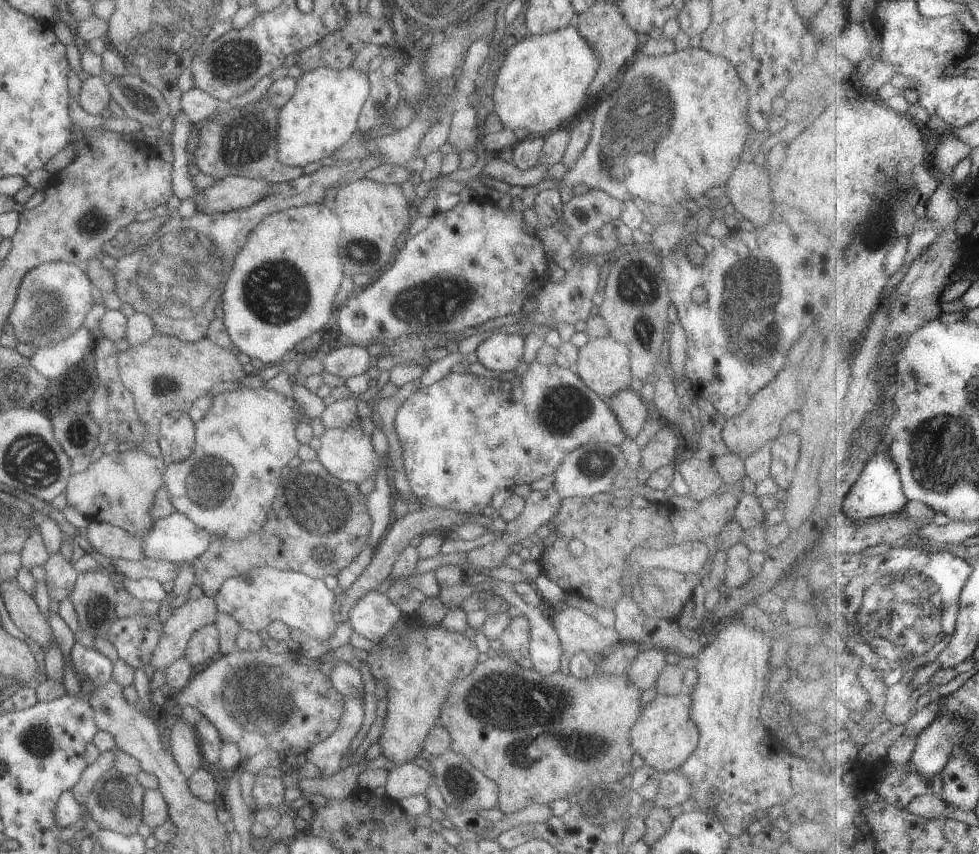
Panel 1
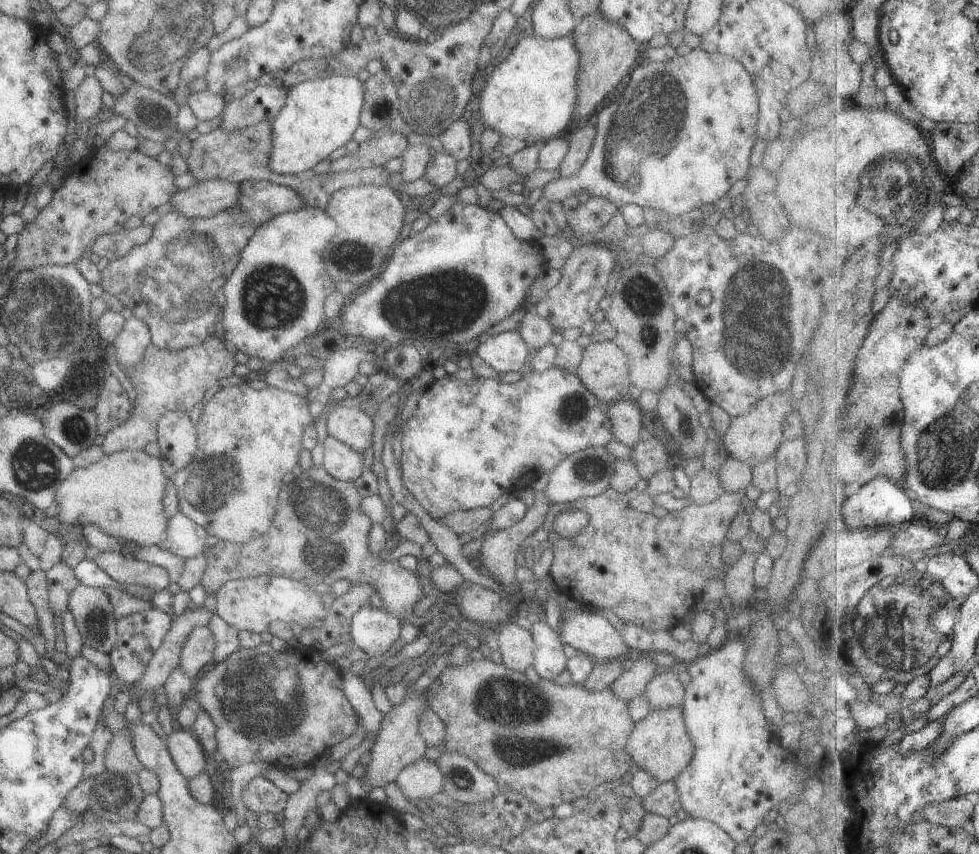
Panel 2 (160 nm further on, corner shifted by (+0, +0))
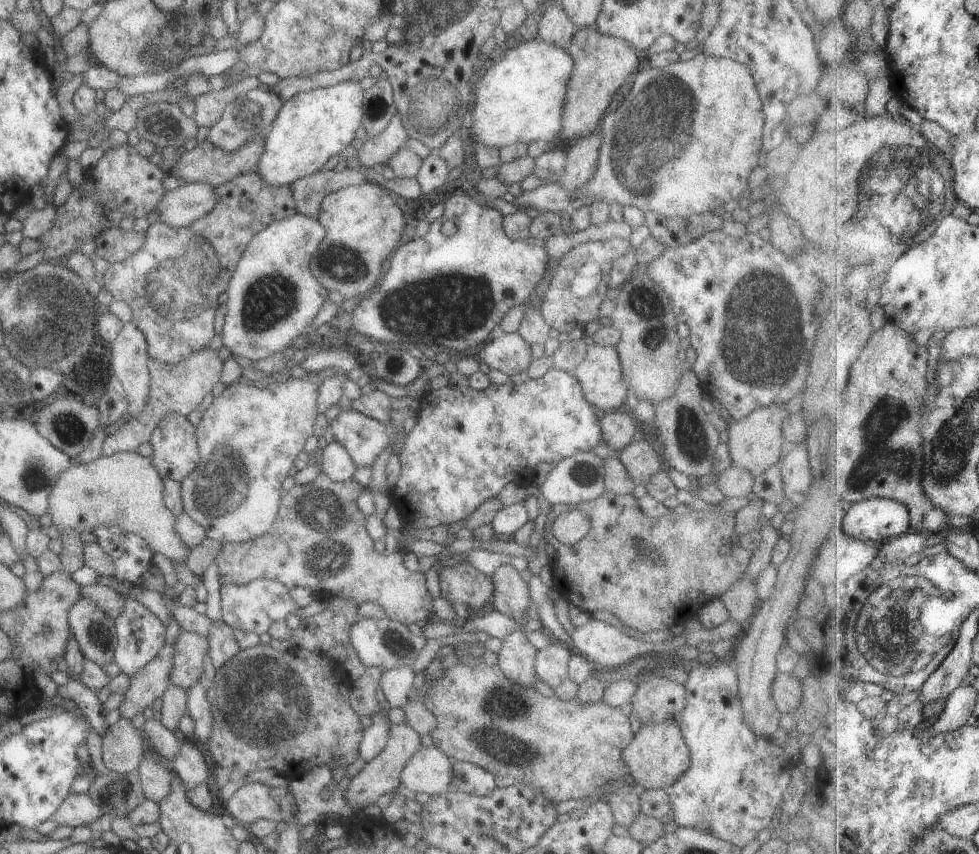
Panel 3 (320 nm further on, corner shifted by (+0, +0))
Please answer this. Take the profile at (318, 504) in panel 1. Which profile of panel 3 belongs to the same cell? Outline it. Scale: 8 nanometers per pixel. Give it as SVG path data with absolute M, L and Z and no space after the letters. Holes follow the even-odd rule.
M320 472L311 482L284 491L275 520L265 534L248 541L222 543L212 560L218 570L220 584L244 585L253 579L273 579L288 589L302 586L316 593L325 590L327 594L349 598L357 606L362 602L375 602L381 606L387 619L406 626L426 622L429 612L432 612L432 598L425 589L425 575L405 568L401 552L385 555L369 538L363 526L365 517L356 505L356 498L364 490L353 479L333 482Z

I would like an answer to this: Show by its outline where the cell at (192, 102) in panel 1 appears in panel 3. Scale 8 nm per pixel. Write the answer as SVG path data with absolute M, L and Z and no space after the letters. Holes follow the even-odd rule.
M245 77L235 81L220 90L208 90L193 98L194 111L192 119L197 127L209 128L215 124L223 114L223 109L233 102L240 94L255 89L259 82L255 77Z

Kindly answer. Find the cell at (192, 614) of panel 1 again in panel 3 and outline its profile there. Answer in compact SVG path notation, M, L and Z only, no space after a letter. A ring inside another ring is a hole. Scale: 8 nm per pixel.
M164 644L147 664L129 676L129 686L117 709L121 719L130 721L137 713L151 706L155 698L160 698L170 685L168 674L172 663L172 650L172 645Z

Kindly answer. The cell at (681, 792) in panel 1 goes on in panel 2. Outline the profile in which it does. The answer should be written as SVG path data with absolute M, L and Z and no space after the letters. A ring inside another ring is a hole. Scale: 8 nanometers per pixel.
M674 781L659 783L648 795L640 798L641 806L646 813L667 817L680 814L679 799Z

